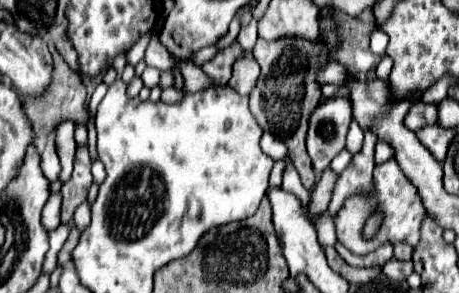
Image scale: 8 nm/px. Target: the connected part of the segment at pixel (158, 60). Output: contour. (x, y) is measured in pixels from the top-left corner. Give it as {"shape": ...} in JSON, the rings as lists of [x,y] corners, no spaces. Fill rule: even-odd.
{"shape":[[[155,35],[146,51],[144,61],[148,66],[155,67],[160,71],[169,70],[175,63],[172,55],[165,49],[165,46],[161,45],[158,35]]]}

